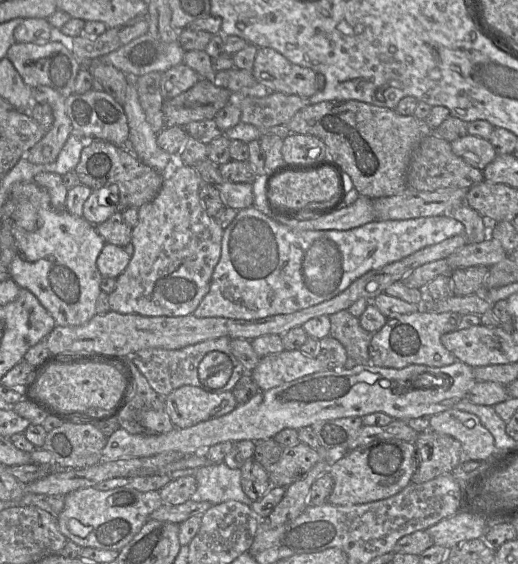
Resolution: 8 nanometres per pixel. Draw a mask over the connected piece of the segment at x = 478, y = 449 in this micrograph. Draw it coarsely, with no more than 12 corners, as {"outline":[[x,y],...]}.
{"outline":[[456,409],[431,415],[430,429],[457,439],[464,459],[497,452],[475,414]]}

